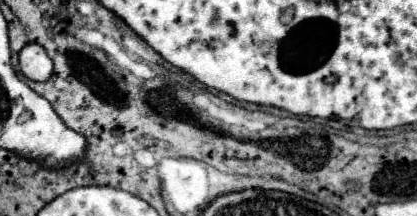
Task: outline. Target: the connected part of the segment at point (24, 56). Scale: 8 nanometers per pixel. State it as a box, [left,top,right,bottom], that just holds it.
[19,44,53,82]

